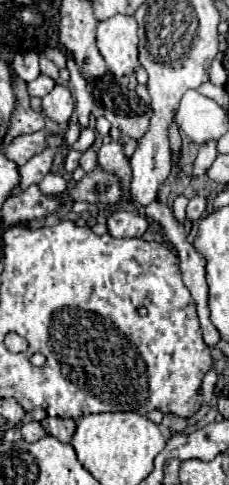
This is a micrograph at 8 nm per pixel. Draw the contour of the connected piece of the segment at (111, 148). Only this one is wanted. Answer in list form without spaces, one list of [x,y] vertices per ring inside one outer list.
[[[111,141],[111,143],[103,143],[99,153],[97,153],[97,161],[103,169],[117,173],[121,177],[123,183],[123,195],[127,195],[127,183],[131,181],[131,167],[129,167],[129,159],[123,155],[121,143]]]

